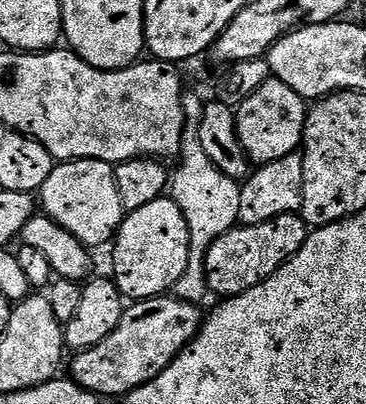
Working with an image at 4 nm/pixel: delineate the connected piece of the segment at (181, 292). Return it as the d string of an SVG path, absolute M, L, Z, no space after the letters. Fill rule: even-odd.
M185 121L182 128L182 144L178 155L180 167L174 170L170 178L170 197L182 208L182 216L186 216L186 224L190 232L190 256L186 264L186 272L178 276L174 287L175 297L187 302L203 303L210 291L204 279L204 261L206 252L218 236L222 236L238 223L238 200L241 183L235 182L226 172L218 172L218 168L206 156L202 148L202 140L198 140L198 125L195 121Z

